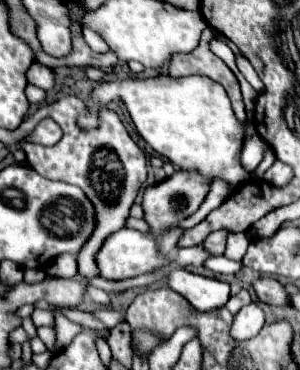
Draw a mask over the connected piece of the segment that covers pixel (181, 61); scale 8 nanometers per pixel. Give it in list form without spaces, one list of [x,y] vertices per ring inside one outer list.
[[[206,28],[202,34],[202,42],[196,50],[192,50],[190,54],[176,54],[170,60],[170,76],[180,78],[180,76],[190,76],[190,74],[200,74],[200,76],[208,76],[210,80],[222,84],[228,98],[232,100],[232,110],[234,110],[236,118],[240,122],[244,122],[246,112],[244,112],[244,102],[242,102],[238,80],[220,58],[214,58],[214,54],[210,54],[210,50],[206,46],[206,42],[210,38],[214,38],[214,34],[210,28]]]

